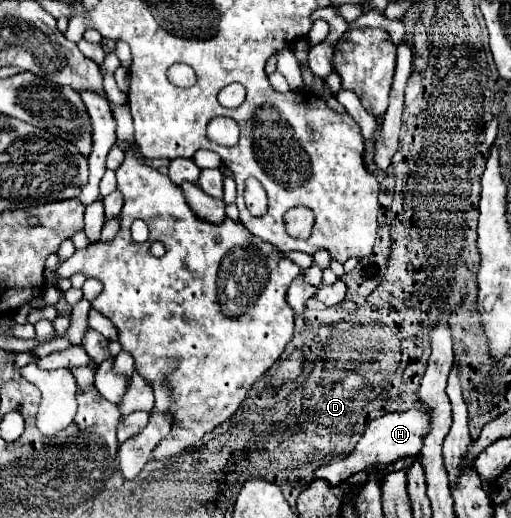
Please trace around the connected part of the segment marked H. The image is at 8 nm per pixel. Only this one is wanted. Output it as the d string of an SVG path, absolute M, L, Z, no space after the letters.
M422 401L414 403L414 407L410 407L408 411L386 413L386 415L374 419L366 427L366 431L362 433L358 445L354 447L354 451L350 455L342 455L342 457L338 457L338 459L334 459L334 461L330 461L326 465L320 465L314 471L314 479L324 479L324 481L330 483L330 487L336 487L342 481L346 481L350 475L372 467L372 463L380 463L384 467L384 465L390 465L390 463L398 461L398 459L414 457L414 455L420 453L422 441L430 431L430 421L432 421L432 413L424 407Z

